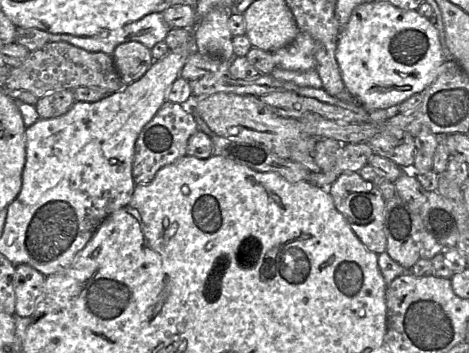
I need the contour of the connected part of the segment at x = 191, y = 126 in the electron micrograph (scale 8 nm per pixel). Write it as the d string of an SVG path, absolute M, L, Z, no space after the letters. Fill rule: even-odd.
M166 101L142 128L135 143L132 178L136 184L148 184L157 171L186 155L190 137L198 130L193 112L185 105Z

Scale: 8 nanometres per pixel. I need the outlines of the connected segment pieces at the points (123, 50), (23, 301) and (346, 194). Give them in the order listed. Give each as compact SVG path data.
M135 41L121 43L116 46L112 59L125 85L137 81L153 64L151 49Z
M27 264L14 266L15 315L30 317L42 293L45 276Z
M358 172L343 173L327 191L335 208L345 217L354 234L363 245L377 255L386 252L387 239L384 233L385 202L378 187L361 178Z

